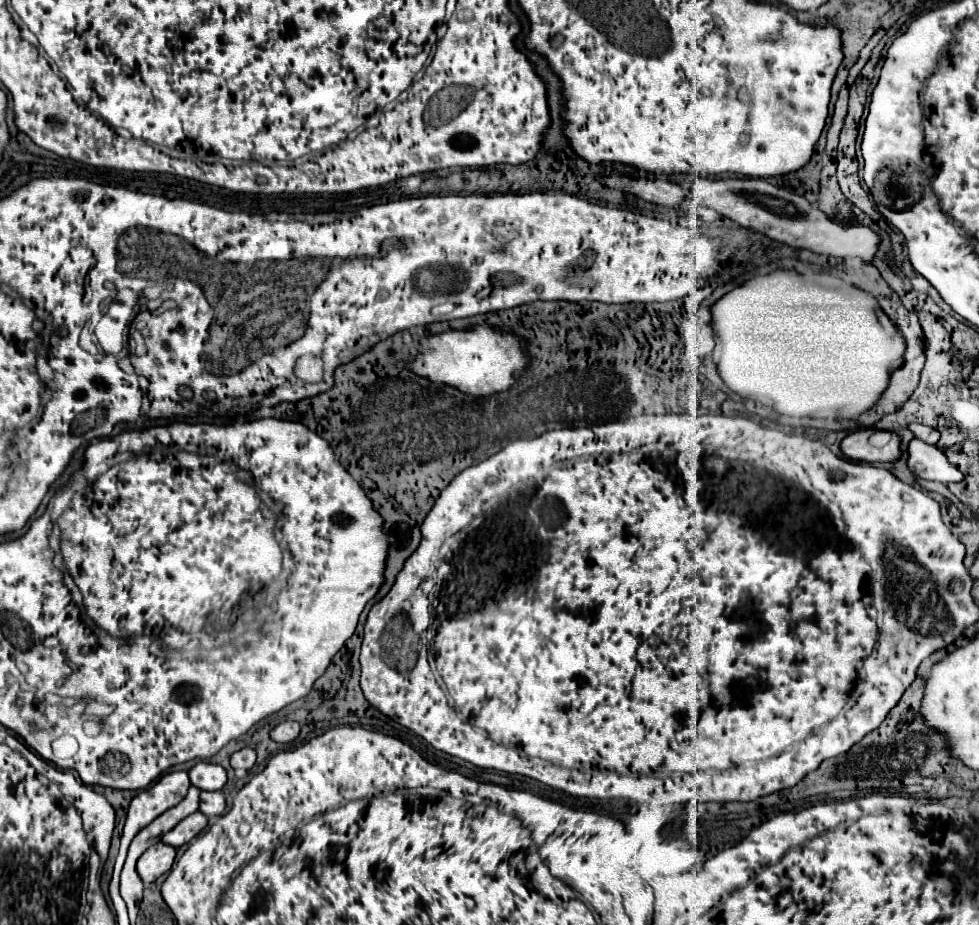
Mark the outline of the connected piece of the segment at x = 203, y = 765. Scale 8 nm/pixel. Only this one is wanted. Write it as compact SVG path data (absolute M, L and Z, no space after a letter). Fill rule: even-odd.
M200 761L188 771L190 783L202 791L220 791L226 785L226 771L222 765Z

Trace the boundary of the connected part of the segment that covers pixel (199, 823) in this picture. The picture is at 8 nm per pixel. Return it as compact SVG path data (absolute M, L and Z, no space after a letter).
M200 811L188 815L184 821L180 821L174 829L170 829L168 833L164 833L164 843L172 845L172 847L180 847L188 841L192 841L204 827L208 825L208 819L206 815L202 815Z

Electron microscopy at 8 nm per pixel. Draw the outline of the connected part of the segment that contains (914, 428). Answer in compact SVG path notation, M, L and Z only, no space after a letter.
M912 423L912 425L908 425L908 429L914 433L914 437L922 439L924 443L932 443L932 445L936 445L938 439L940 439L940 433L938 433L934 427L926 427L926 425Z

